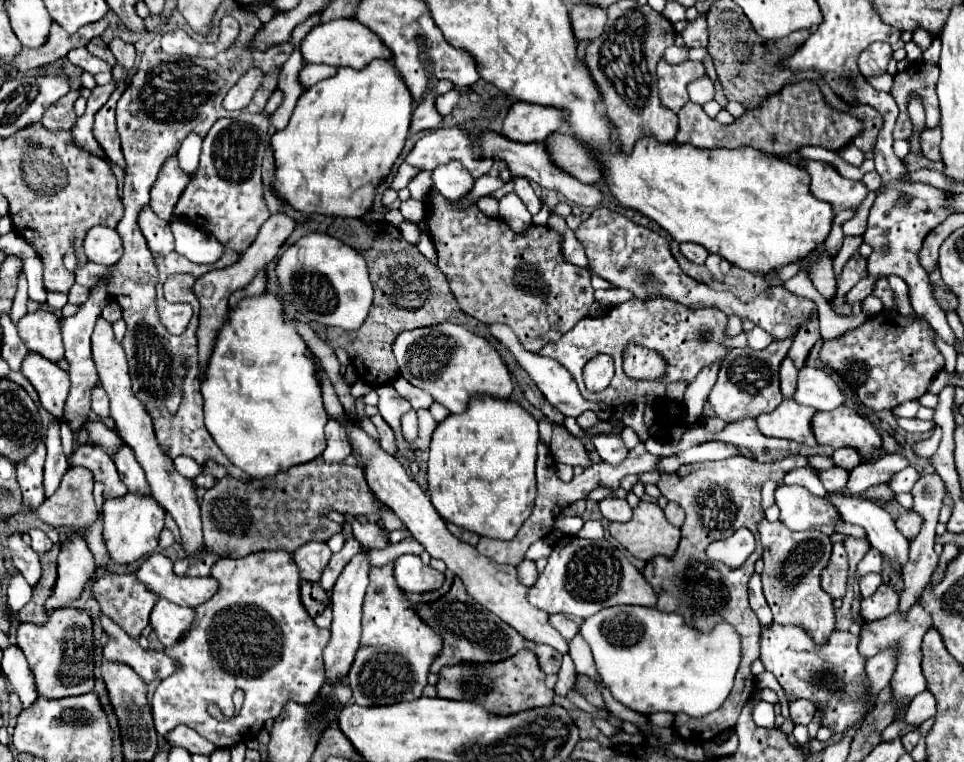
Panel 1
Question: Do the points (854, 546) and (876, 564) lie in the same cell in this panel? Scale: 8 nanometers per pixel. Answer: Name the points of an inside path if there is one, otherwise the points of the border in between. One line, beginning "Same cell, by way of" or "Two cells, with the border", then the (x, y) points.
Two cells, with the border (856, 576), (857, 565), (860, 563), (861, 557), (864, 557), (866, 555), (866, 552), (868, 552), (868, 550), (871, 547)

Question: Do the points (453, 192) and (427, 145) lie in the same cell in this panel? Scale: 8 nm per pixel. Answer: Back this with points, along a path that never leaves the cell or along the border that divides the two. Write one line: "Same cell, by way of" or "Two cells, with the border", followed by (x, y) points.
Two cells, with the border (431, 171), (434, 168), (441, 166), (442, 164), (448, 163), (450, 160), (459, 160), (465, 166), (465, 169), (468, 169), (470, 174), (476, 180)

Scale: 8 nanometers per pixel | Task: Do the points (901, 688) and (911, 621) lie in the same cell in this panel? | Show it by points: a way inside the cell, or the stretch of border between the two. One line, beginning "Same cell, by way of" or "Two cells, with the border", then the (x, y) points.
Same cell, by way of (908, 655)

